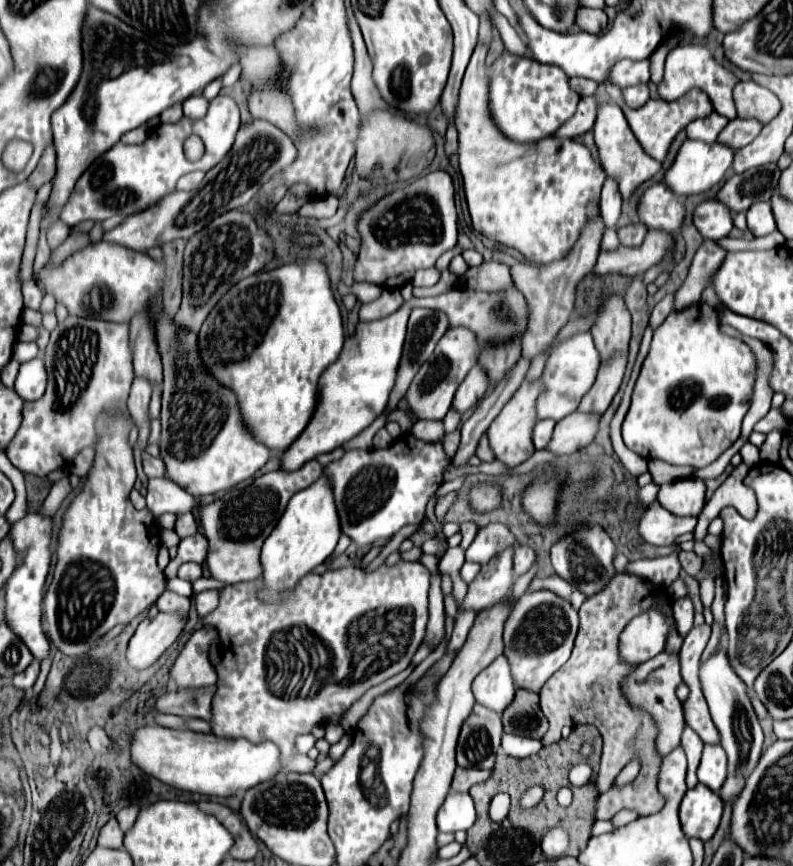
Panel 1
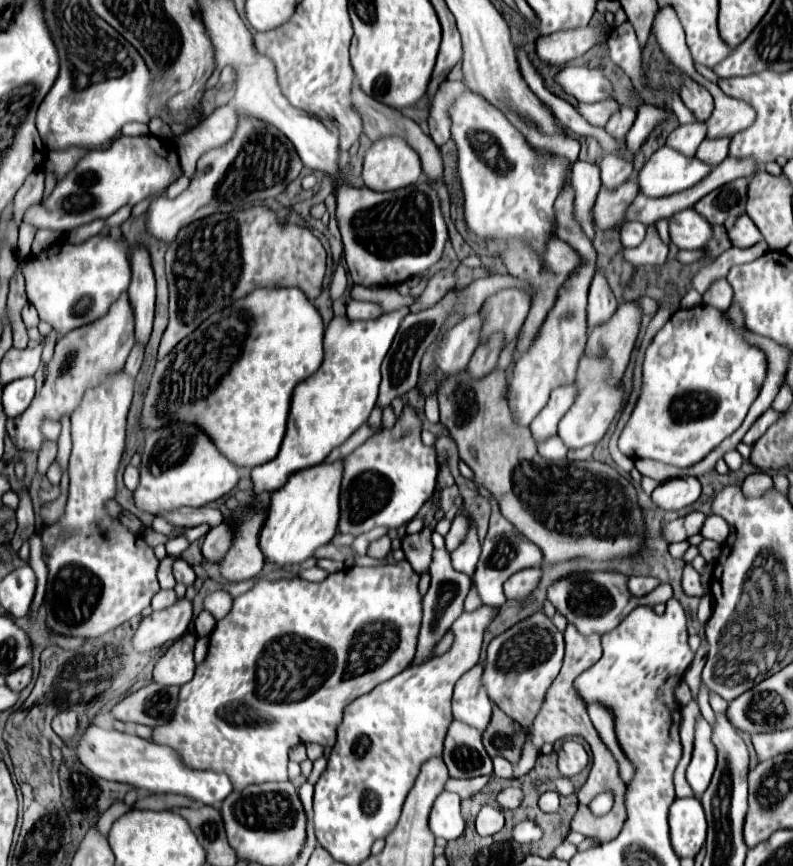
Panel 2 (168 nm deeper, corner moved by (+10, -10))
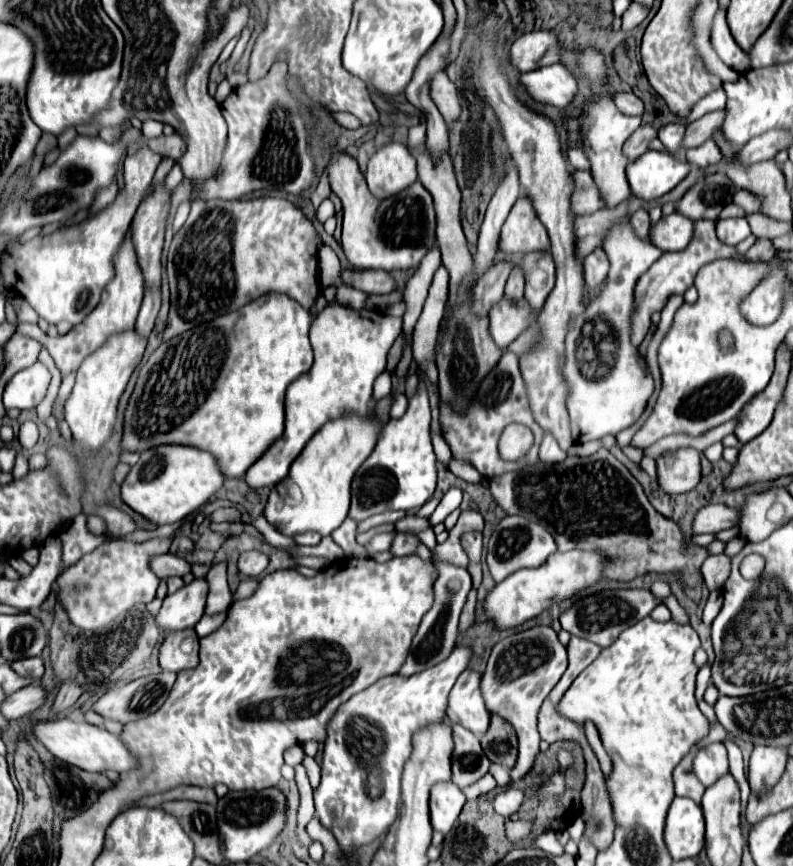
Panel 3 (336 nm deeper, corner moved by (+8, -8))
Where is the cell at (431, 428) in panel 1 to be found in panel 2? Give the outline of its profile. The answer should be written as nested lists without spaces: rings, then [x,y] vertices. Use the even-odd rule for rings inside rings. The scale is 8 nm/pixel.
[[[436,394],[426,397],[426,411],[424,411],[424,413],[426,413],[426,417],[428,417],[432,423],[438,421],[438,399]]]

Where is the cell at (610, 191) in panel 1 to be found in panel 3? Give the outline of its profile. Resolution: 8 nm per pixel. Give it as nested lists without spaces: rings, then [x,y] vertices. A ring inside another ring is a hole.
[[[642,125],[640,129],[636,129],[636,133],[632,133],[632,137],[624,143],[624,149],[622,149],[622,153],[628,157],[630,163],[636,161],[648,149],[648,143],[652,137],[656,137],[656,129],[652,125]]]

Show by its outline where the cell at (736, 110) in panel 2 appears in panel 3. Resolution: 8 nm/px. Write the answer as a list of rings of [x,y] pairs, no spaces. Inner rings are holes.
[[[722,109],[722,111],[708,113],[708,115],[704,115],[702,119],[690,123],[690,125],[688,125],[688,133],[686,133],[686,137],[684,137],[684,149],[700,147],[704,141],[708,141],[716,131],[722,129],[724,119],[726,119],[726,111]]]

